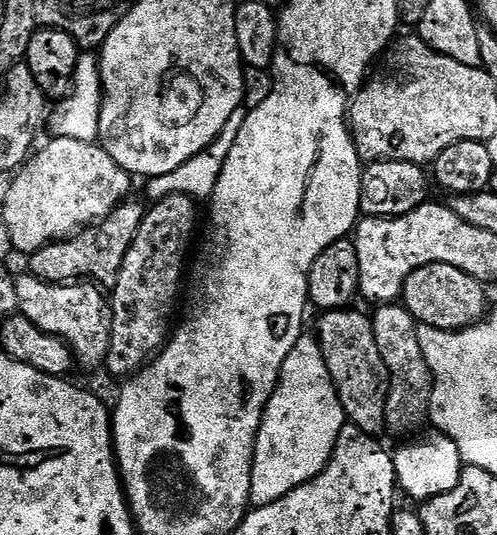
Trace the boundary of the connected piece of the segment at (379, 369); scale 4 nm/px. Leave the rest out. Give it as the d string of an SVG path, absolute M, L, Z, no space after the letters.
M328 310L323 313L324 316L320 320L320 333L318 333L318 339L321 344L321 347L324 349L324 360L328 364L328 372L332 375L332 382L336 385L341 397L345 401L354 403L360 407L360 416L364 420L369 420L372 424L378 424L378 426L385 423L385 412L387 410L387 400L389 395L389 374L387 367L384 365L382 354L379 353L378 342L375 340L375 326L373 324L373 317L371 315L363 316L360 312L352 312L356 310Z

